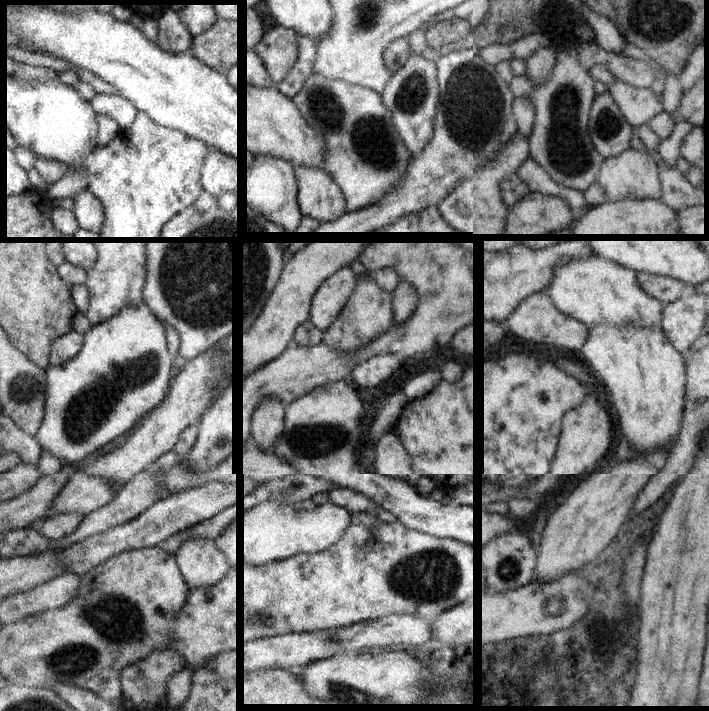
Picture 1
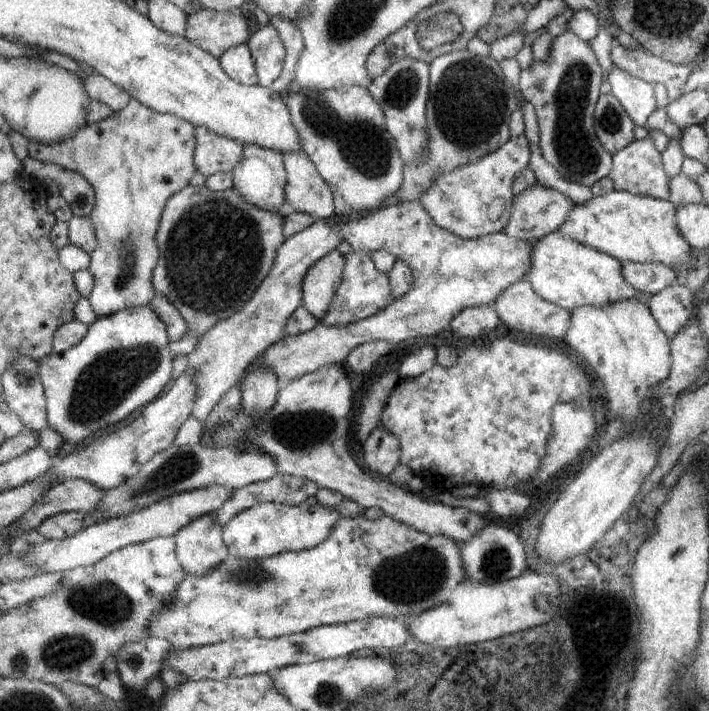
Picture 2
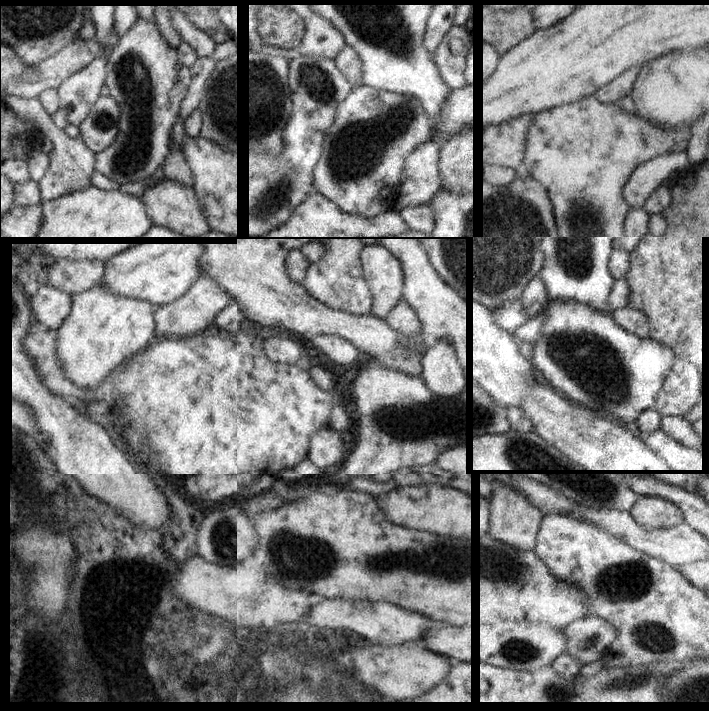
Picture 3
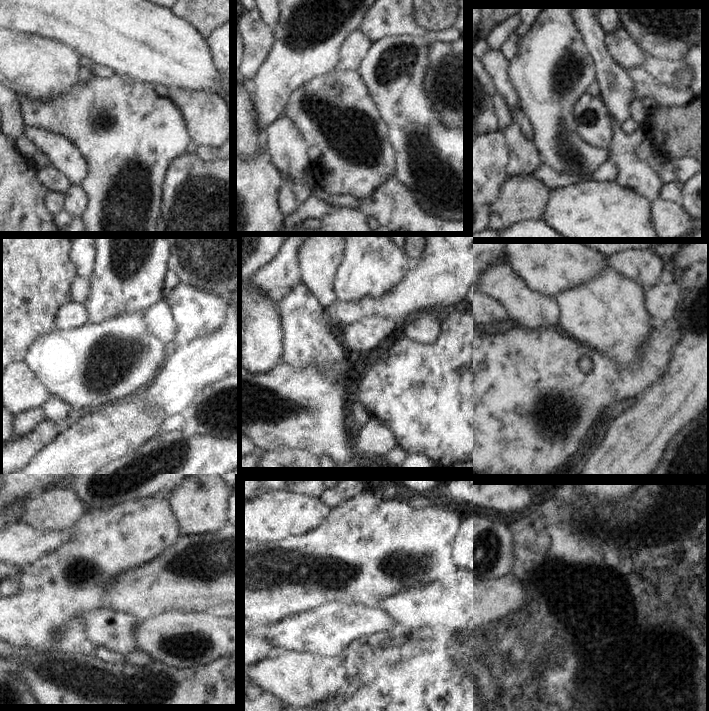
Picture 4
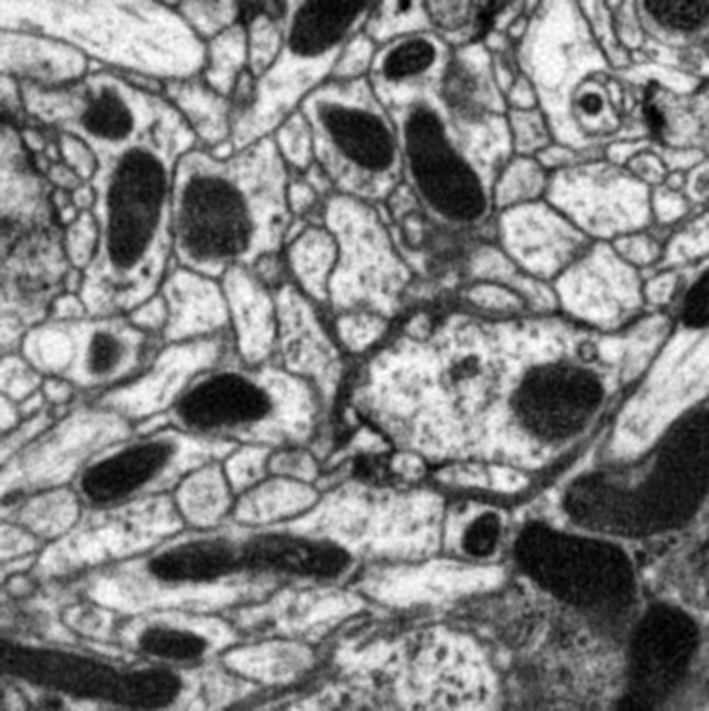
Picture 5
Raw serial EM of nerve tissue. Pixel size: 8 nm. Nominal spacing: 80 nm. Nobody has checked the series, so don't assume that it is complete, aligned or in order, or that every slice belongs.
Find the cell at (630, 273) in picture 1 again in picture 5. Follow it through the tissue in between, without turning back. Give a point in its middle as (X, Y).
(543, 242)

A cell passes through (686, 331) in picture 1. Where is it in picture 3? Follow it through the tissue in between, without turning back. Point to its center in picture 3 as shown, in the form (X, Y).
(49, 306)

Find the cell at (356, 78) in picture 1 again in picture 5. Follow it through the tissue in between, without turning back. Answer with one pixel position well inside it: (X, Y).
(328, 2)

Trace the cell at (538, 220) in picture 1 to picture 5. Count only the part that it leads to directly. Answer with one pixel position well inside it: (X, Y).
(524, 180)

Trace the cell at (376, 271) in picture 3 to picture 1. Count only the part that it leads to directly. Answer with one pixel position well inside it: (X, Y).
(332, 299)

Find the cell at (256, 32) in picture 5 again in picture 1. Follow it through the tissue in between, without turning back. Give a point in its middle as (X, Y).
(279, 48)

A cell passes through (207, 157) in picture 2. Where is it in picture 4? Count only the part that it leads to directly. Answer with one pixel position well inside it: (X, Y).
(210, 125)

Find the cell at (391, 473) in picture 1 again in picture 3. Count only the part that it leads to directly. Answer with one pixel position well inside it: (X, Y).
(325, 449)

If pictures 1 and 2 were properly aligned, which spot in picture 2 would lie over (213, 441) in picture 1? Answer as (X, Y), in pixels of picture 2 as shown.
(218, 436)

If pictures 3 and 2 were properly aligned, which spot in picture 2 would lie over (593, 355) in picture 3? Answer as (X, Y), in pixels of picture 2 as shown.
(108, 360)

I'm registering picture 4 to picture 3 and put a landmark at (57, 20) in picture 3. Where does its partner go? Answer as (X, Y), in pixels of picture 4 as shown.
(642, 22)

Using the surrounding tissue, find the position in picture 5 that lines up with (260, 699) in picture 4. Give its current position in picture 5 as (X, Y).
(252, 692)

